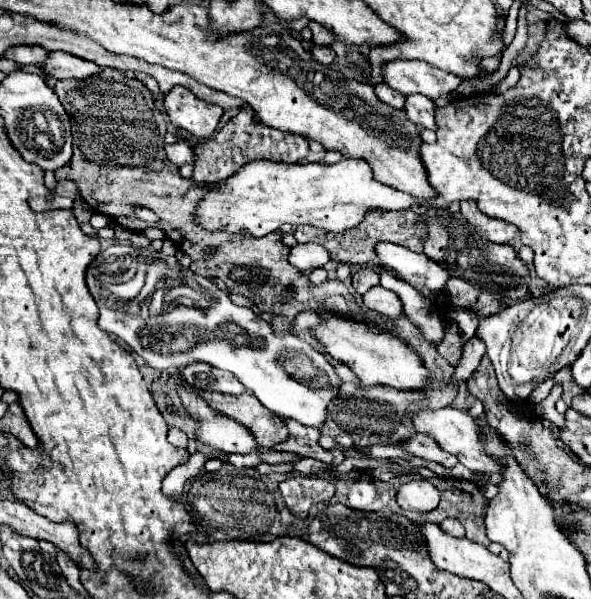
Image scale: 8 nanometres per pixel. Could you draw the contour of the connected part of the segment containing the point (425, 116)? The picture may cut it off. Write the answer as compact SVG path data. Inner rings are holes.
M406 96L406 106L404 112L408 114L408 118L422 126L422 128L430 128L436 130L436 122L434 122L434 102L426 96Z

